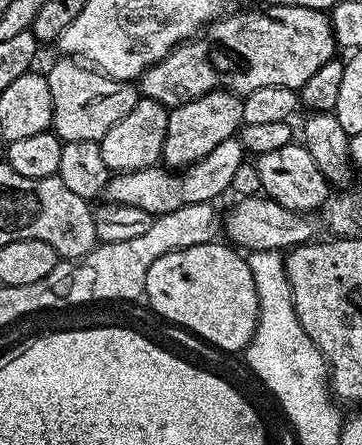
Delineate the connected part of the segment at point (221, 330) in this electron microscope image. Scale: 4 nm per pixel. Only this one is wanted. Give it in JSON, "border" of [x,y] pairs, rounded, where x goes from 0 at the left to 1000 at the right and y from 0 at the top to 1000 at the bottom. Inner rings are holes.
{"border":[[[602,548],[544,551],[442,573],[409,600],[398,667],[414,674],[412,692],[428,706],[459,706],[569,751],[572,778],[666,796],[713,724],[707,636],[696,636],[688,584],[655,557]]]}

